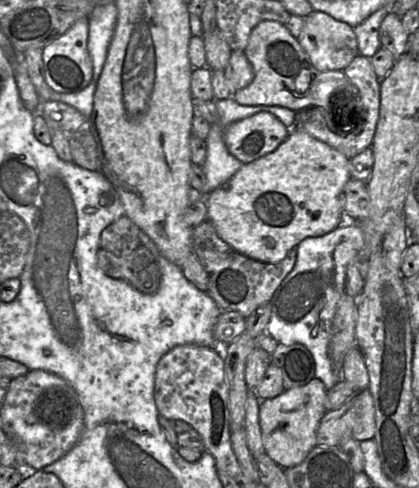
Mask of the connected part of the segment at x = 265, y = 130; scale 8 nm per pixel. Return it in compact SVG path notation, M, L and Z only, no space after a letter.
M261 111L229 124L223 138L234 157L249 163L276 149L290 130L275 115Z

